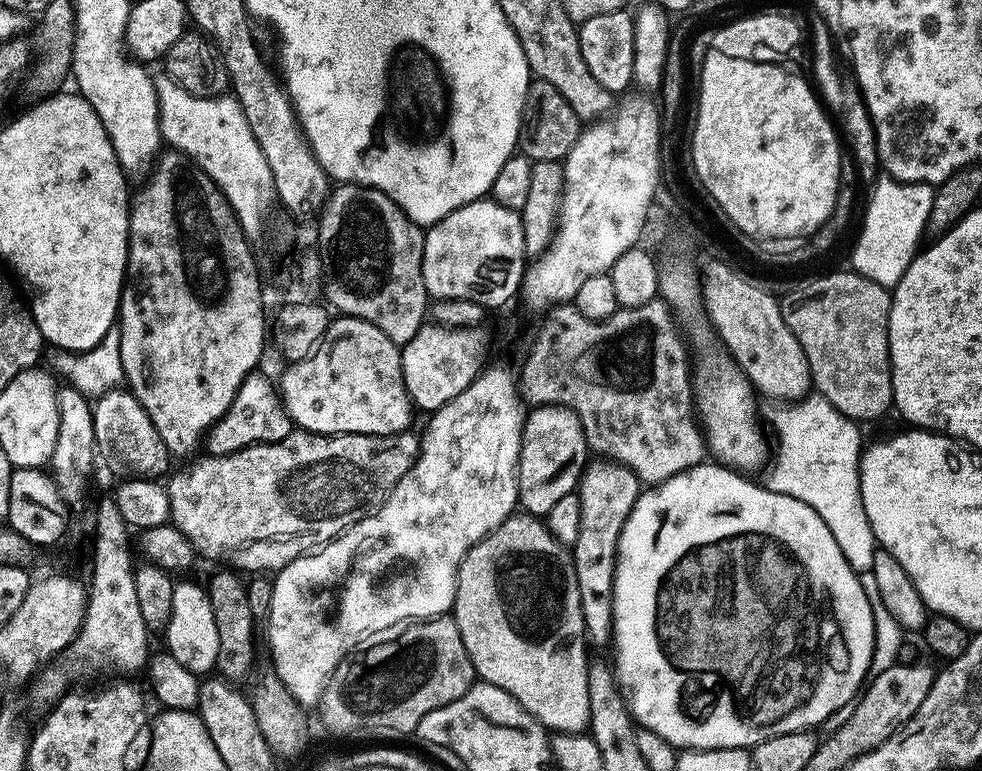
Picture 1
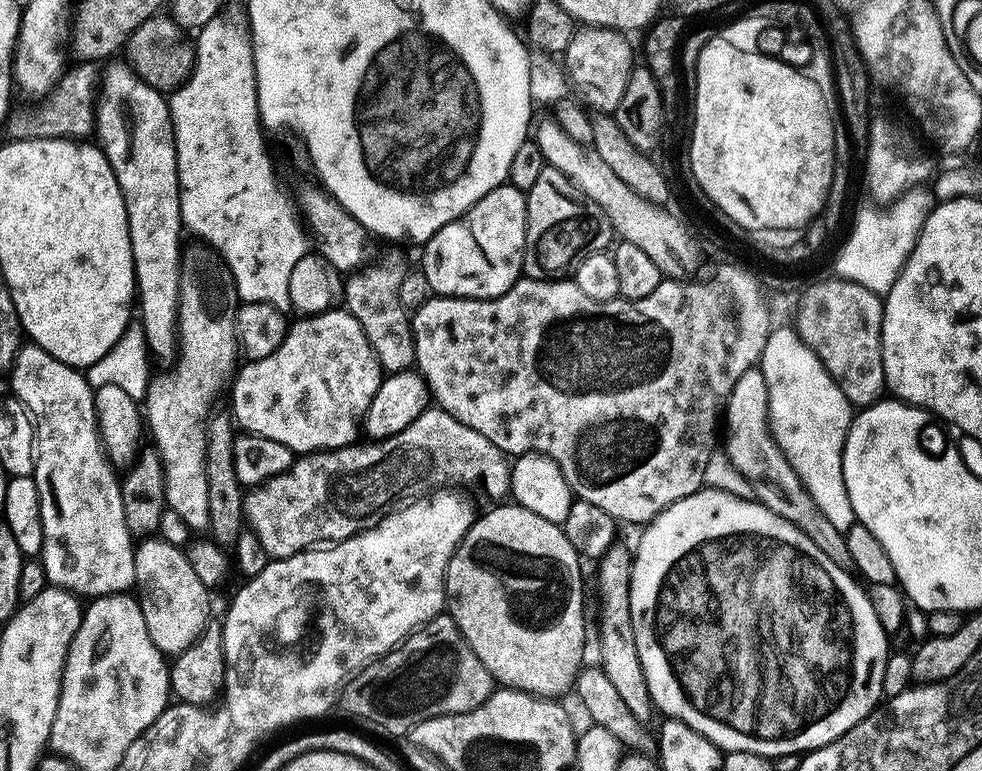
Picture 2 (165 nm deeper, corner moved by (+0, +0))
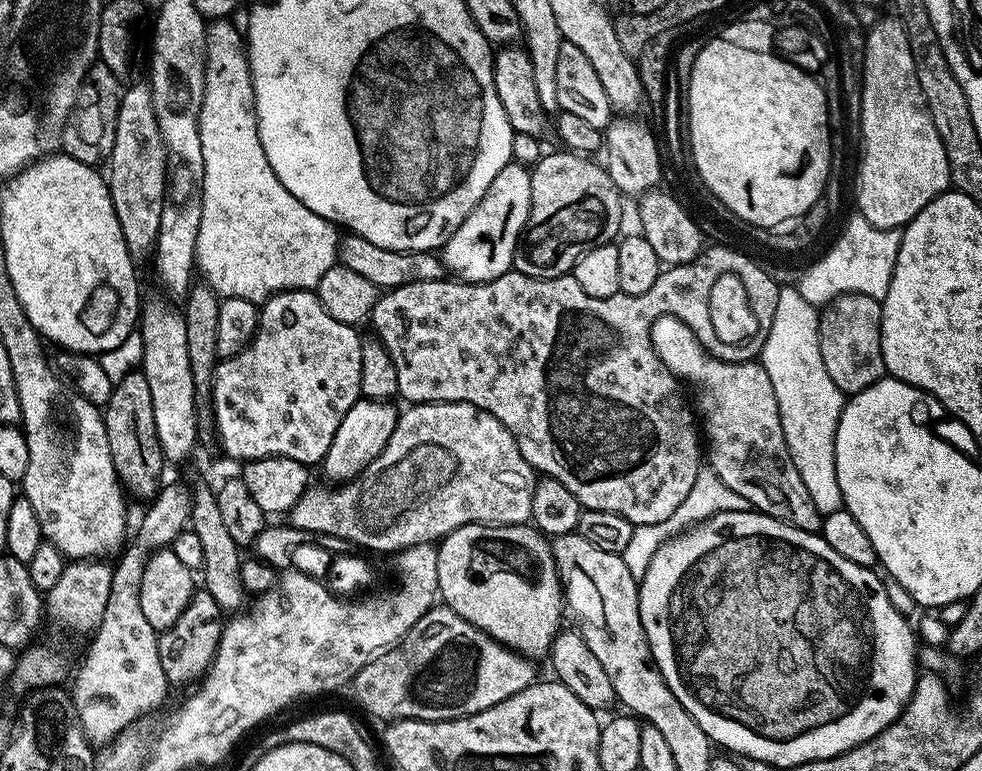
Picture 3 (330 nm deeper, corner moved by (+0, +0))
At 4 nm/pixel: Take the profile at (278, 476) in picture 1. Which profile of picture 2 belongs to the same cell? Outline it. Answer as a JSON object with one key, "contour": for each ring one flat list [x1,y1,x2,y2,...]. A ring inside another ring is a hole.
{"contour":[[429,406,406,430,388,436,385,440,372,440,363,444,357,442,347,448,329,448,323,452,309,452,293,459,292,467,280,476,271,476,268,480,247,489,244,499,244,520,256,540,264,547,264,553,270,558,285,560,313,546,325,542,339,542,365,532,368,528,380,523,397,503,399,496,416,491,420,494,423,488,435,489,444,486,447,480,464,480,468,475,476,478,484,464,488,475,488,488,494,495,505,495,506,468,500,465,501,453,478,430,470,430,458,422,449,412,443,412,438,406]]}

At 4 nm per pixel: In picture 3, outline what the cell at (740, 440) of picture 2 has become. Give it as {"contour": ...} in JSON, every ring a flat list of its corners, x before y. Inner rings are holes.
{"contour":[[659,316,652,324,650,338,656,357,664,363,664,369,696,391,694,408,702,421,706,460,714,474,718,474,718,478,722,478,722,482,726,482,726,486,730,486,734,494,742,494,742,498,746,498,746,502,750,502,755,511,764,512,770,518,781,520,782,523,794,526,798,530,819,533,822,517,810,502,810,494,806,494,806,486,803,485,802,478,790,458,790,450,782,434,778,398,774,398,774,386,770,386,770,374,766,374,764,365,755,359,717,360,706,351,694,330,690,330,690,326,677,316]]}

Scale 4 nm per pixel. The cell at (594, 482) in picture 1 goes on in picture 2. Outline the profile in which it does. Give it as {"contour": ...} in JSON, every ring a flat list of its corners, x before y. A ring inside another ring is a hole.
{"contour":[[613,543,598,560,600,562,600,573,596,576,596,588,600,591,600,617,596,620,596,644,600,647,598,667,617,688,622,702,630,706,630,714,634,714,634,718,648,722,651,721,652,712,654,713,654,705,648,693,632,629,630,614,632,557,633,553,629,549,627,552,622,545]]}

